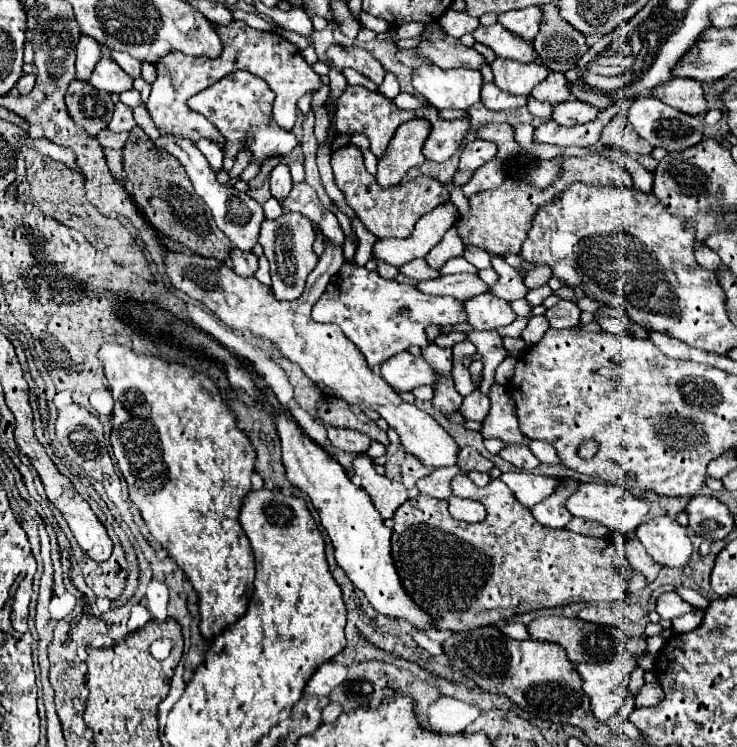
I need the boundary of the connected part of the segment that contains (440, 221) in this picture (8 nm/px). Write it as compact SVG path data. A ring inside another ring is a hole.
M440 204L418 220L414 232L408 238L376 240L372 246L372 256L396 268L410 260L424 258L442 240L446 230L454 224L456 216L458 210L454 204Z

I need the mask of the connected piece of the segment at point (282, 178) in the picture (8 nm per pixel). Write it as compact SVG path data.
M278 164L270 174L270 188L274 198L284 198L292 190L292 176L286 164Z

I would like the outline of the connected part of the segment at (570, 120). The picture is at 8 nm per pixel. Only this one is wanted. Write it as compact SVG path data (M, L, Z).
M566 100L554 106L554 120L562 126L576 126L598 116L598 108L590 108L590 104L582 104L582 100Z

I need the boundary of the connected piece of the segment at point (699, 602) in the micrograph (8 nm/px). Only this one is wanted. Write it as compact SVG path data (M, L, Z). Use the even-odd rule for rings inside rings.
M678 587L675 591L683 600L694 607L705 610L709 605L709 600L707 598L689 587Z

